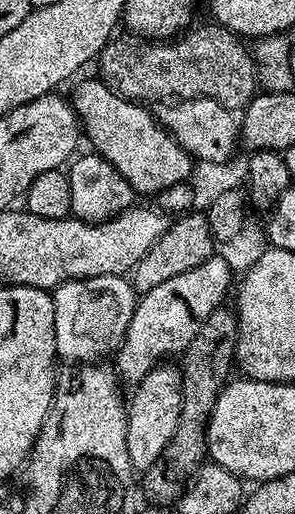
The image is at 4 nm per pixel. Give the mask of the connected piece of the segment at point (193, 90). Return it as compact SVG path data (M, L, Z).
M215 23L198 25L171 39L151 41L135 35L124 35L121 41L119 39L109 41L98 58L101 73L99 76L105 85L115 89L120 96L137 103L152 103L148 101L156 101L159 97L181 101L205 97L214 99L218 103L222 103L222 107L233 111L247 109L248 104L252 102L252 98L258 92L258 70L249 46L247 49L244 46L247 44L225 26Z

